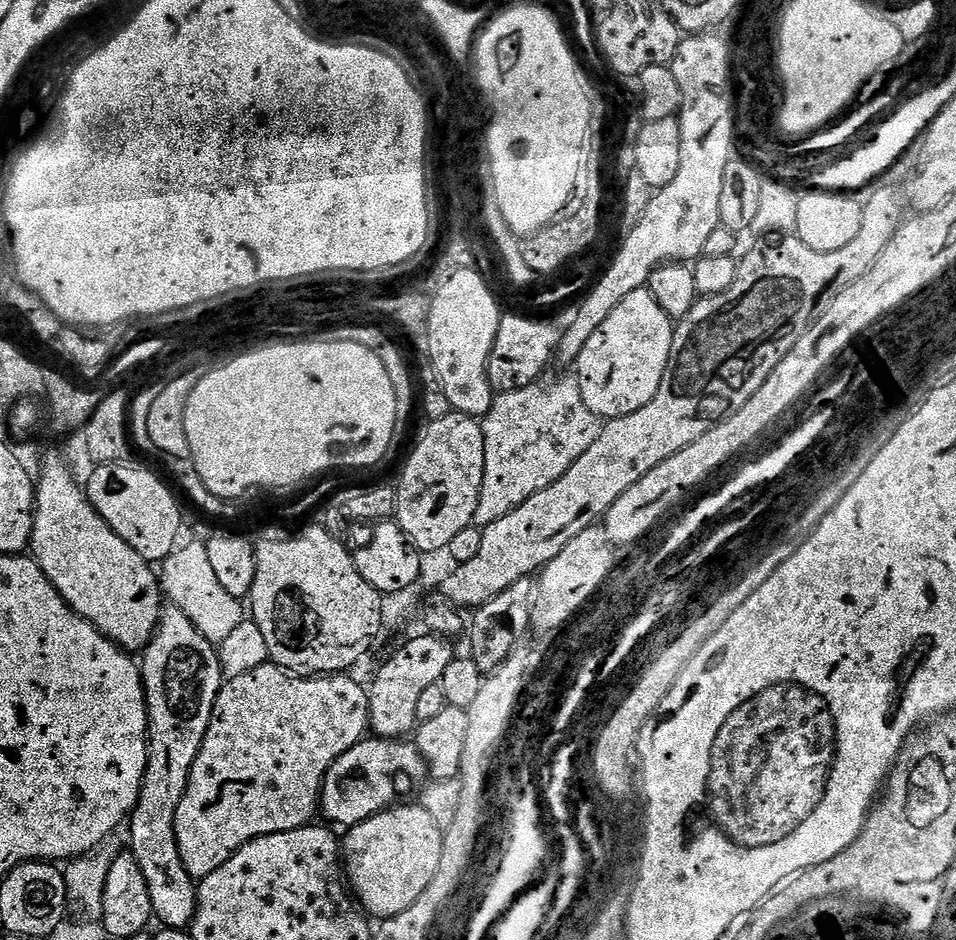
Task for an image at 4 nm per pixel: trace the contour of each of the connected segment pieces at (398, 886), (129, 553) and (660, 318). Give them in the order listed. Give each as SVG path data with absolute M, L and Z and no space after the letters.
M419 806L400 807L389 807L385 811L377 812L369 820L362 821L361 824L351 825L347 829L348 837L345 835L342 840L342 856L346 861L346 876L350 881L351 891L361 909L372 918L402 914L414 905L415 900L423 894L434 878L439 858L442 857L444 833L434 822L434 818L430 818L430 814L426 814L426 810Z
M52 456L44 464L40 476L38 472L38 483L36 489L36 510L32 518L32 542L30 545L30 555L36 561L36 565L42 570L42 574L46 574L46 578L50 578L50 582L58 590L58 594L62 594L62 598L72 607L78 615L86 618L93 626L95 626L103 636L110 638L115 644L120 645L125 652L129 654L143 653L152 635L156 633L156 628L160 624L160 614L162 611L162 593L160 581L157 573L154 571L153 565L149 561L142 558L142 554L138 554L138 550L134 550L126 542L122 542L122 538L118 538L118 534L114 534L114 530L110 530L110 526L106 526L106 522L102 518L102 514L98 514L98 510L94 510L94 506L88 501L87 491L78 481L72 477L72 472L59 460L58 457Z
M647 287L626 294L610 313L610 318L590 334L590 342L582 346L582 354L574 361L574 375L580 383L582 402L594 415L613 420L634 410L642 410L658 394L666 366L670 362L670 346L674 321L654 302Z

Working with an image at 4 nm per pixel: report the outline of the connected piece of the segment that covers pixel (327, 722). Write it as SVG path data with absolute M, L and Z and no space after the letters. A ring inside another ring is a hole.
M267 662L250 670L249 673L229 679L220 688L218 698L214 702L214 714L210 718L210 726L206 730L202 750L198 754L198 758L194 758L186 794L176 807L176 848L180 851L180 857L188 873L197 881L204 880L210 874L214 874L214 870L218 870L218 866L230 862L234 853L251 840L309 827L315 821L312 819L320 812L320 791L324 789L324 779L330 766L335 760L342 758L342 754L346 754L346 750L350 750L355 744L359 744L361 740L365 739L369 732L368 688L352 681L348 674L298 676L284 671L274 663Z

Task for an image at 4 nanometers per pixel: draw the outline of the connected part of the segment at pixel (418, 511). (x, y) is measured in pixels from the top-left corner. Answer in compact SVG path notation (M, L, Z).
M453 410L446 418L433 420L427 425L424 437L416 444L412 453L407 453L408 461L404 464L404 473L400 484L395 485L396 515L394 517L400 529L408 536L408 541L421 554L427 552L443 553L454 542L462 530L473 527L472 519L478 510L478 494L482 494L482 474L486 466L484 449L484 429L479 419L462 416Z

